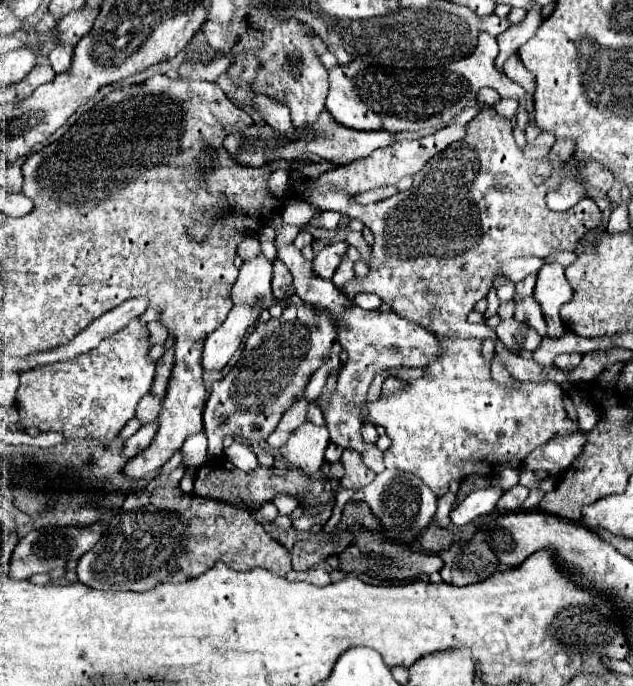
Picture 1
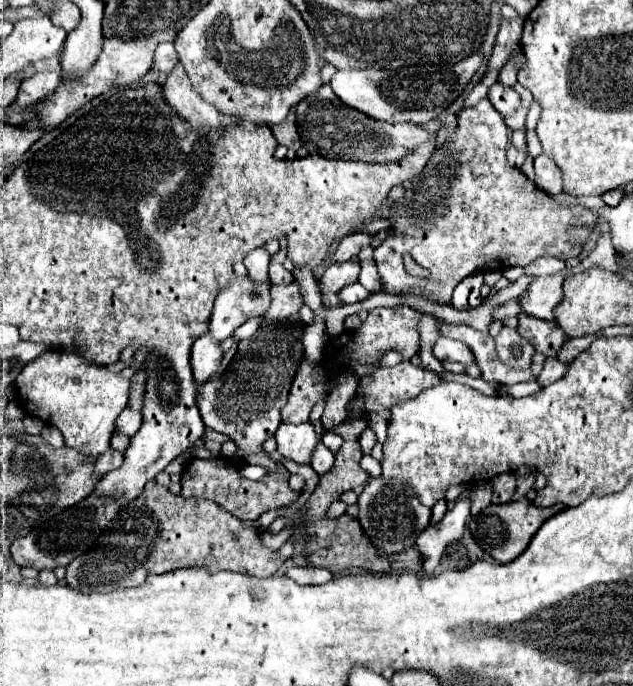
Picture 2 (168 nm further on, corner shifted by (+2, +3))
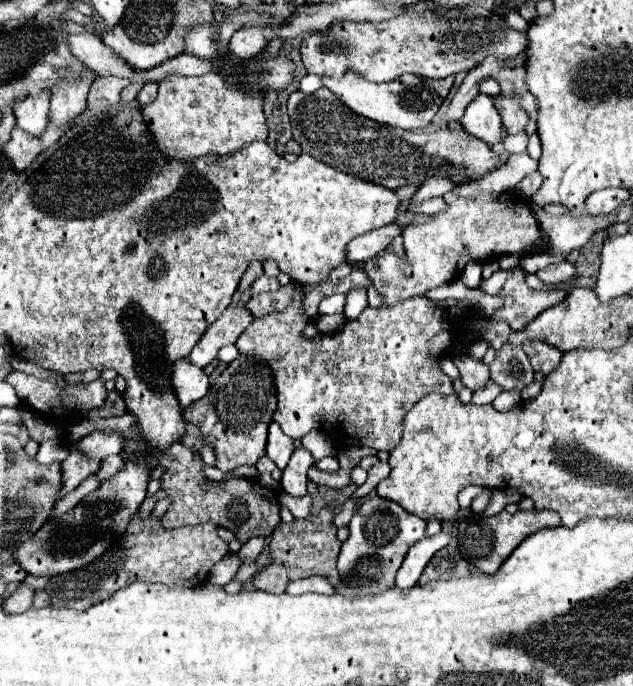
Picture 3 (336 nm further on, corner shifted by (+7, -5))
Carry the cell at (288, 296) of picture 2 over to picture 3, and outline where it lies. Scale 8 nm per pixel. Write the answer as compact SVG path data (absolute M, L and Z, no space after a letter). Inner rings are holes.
M300 287L289 309L281 313L267 315L263 319L255 319L243 335L237 339L237 349L243 355L253 355L261 361L265 361L275 379L277 389L277 411L273 419L281 425L283 433L299 439L307 435L309 431L317 429L327 433L335 447L375 447L375 449L395 449L395 445L401 439L403 433L403 419L409 413L409 409L425 395L439 391L441 395L455 395L453 381L441 371L439 359L431 355L429 343L439 331L451 331L453 328L452 350L447 356L452 357L467 348L471 343L481 339L481 331L487 327L487 321L481 319L475 311L471 311L467 319L467 311L453 319L455 307L459 301L447 299L447 301L429 301L427 297L409 297L401 301L397 307L365 307L363 313L357 319L347 319L343 327L335 333L327 333L321 337L305 339L301 335L301 329L309 323L310 319L304 314L302 308L303 291Z

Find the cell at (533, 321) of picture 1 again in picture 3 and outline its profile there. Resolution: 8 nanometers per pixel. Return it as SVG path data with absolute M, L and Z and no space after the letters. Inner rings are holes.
M541 341L525 343L523 351L527 353L533 369L541 371L541 373L547 373L547 375L557 369L557 365L561 363L561 357L563 357L563 353L559 353L559 349L549 347L549 345L541 343Z

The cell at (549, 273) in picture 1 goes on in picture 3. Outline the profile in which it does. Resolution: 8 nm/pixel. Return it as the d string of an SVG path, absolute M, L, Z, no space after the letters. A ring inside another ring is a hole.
M515 273L505 281L499 295L505 299L503 307L499 307L491 319L505 321L513 331L521 331L531 319L535 319L545 309L559 305L565 299L563 291L535 291L525 283L523 273Z

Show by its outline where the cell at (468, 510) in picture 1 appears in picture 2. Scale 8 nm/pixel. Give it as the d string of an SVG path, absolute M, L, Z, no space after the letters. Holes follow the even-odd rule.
M458 499L454 503L454 507L448 509L448 513L444 515L444 519L440 523L422 531L422 535L416 541L416 547L418 547L418 551L422 551L424 573L432 575L440 563L440 557L442 557L446 545L462 537L464 527L470 517L470 507L472 507L470 499Z

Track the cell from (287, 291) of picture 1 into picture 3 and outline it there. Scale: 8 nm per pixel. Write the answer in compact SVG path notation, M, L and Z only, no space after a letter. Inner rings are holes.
M267 275L259 277L253 285L251 285L251 295L257 295L257 293L265 293L265 291L277 291L281 287L281 283L277 279L271 279Z

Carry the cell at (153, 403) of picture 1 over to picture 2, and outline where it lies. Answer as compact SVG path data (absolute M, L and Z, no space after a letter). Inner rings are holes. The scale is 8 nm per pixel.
M126 407L126 411L122 411L122 415L118 417L118 431L130 437L140 429L140 425L142 425L142 411L134 411Z

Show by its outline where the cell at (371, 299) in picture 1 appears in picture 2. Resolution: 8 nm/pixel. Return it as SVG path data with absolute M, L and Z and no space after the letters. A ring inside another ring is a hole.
M352 283L350 287L344 287L338 295L340 295L342 303L360 303L370 297L368 289L364 289L360 283Z

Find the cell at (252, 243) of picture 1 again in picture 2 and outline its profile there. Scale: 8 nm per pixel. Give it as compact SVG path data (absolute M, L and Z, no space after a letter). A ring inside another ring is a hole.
M256 247L254 251L250 251L244 261L242 261L248 269L248 275L252 279L258 279L262 283L268 283L268 263L270 263L270 255L266 253L264 247Z

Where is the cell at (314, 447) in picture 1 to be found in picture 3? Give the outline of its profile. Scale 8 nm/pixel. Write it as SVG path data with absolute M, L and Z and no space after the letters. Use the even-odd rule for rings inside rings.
M273 421L269 425L269 437L267 437L267 457L283 469L289 463L289 457L293 453L293 439L287 437L281 427Z

